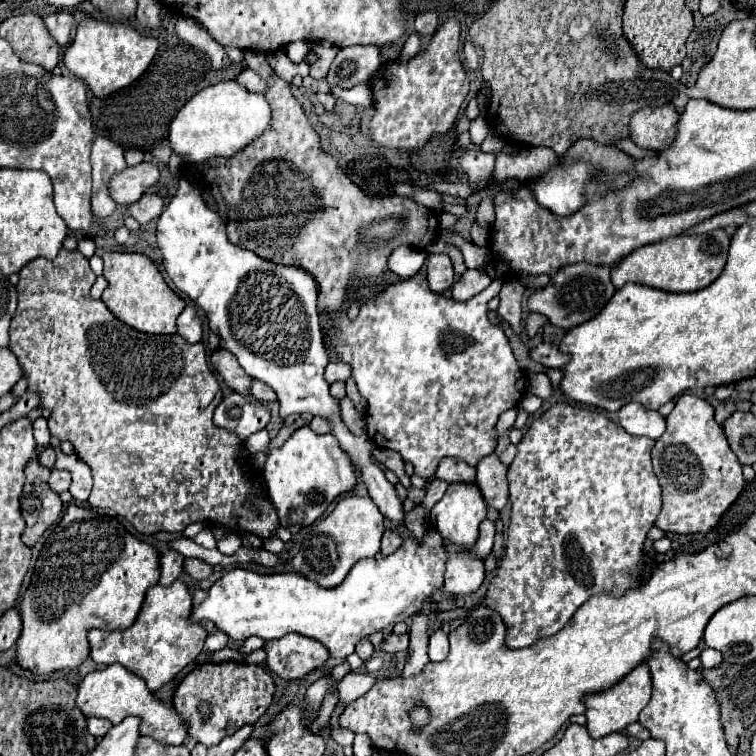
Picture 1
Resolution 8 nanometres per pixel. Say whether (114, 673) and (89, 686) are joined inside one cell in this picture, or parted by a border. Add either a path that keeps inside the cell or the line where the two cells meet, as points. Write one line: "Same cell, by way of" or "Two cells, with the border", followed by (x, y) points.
Same cell, by way of (89, 682)

